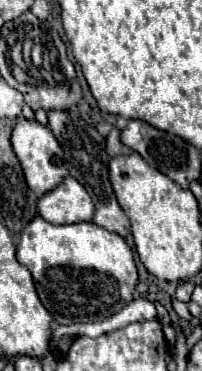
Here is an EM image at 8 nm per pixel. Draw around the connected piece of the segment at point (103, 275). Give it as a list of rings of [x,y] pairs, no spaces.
[[[37,215],[21,233],[21,241],[17,245],[17,259],[31,271],[41,303],[59,325],[103,321],[121,311],[133,299],[133,291],[137,287],[137,267],[131,247],[121,235],[109,233],[95,223],[53,225]]]

